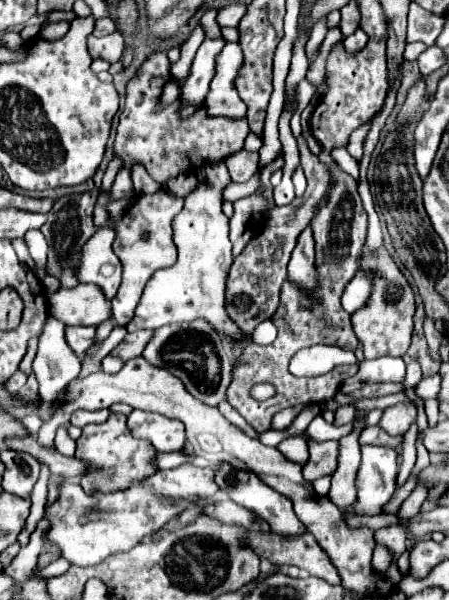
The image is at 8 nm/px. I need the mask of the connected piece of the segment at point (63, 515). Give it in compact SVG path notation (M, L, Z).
M185 463L177 469L157 471L149 483L135 483L125 491L85 493L81 485L61 481L59 497L47 505L47 541L59 547L61 557L77 567L93 567L117 551L129 551L149 533L159 531L171 517L185 511L197 499L211 499L217 493L213 469Z

